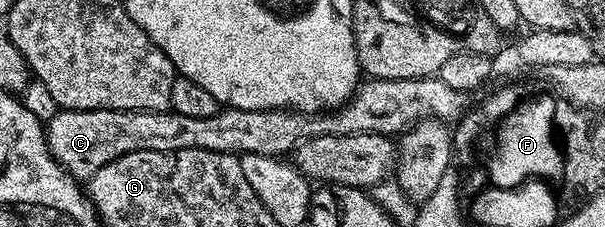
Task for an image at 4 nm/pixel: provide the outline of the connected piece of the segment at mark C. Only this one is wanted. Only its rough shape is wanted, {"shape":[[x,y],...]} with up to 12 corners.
{"shape":[[434,76],[359,83],[325,113],[212,118],[59,110],[56,163],[79,181],[136,150],[277,156],[317,136],[458,122],[471,93]]}

